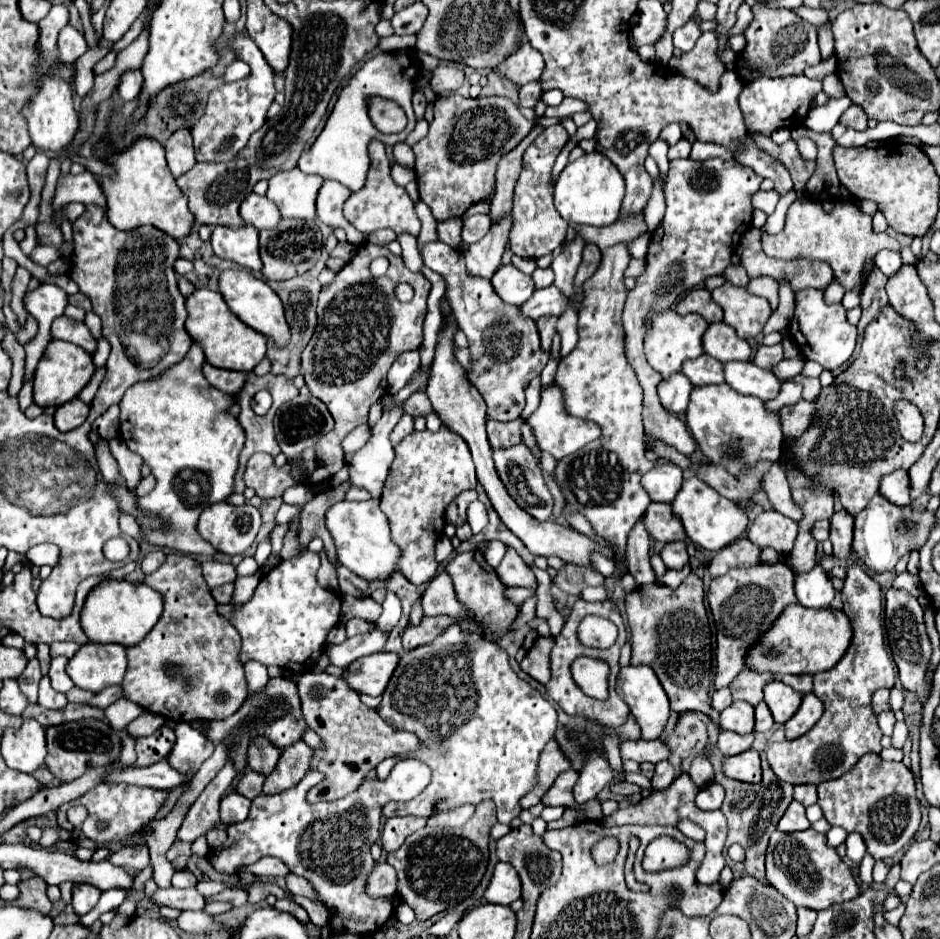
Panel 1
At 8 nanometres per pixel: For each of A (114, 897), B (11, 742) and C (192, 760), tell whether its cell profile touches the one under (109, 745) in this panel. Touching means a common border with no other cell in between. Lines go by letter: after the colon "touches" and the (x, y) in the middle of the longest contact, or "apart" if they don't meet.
A: apart
B: touches (46, 753)
C: apart

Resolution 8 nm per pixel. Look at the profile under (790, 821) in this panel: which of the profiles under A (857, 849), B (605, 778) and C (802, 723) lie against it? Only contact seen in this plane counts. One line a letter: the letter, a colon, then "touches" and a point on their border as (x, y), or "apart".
A: apart
B: apart
C: apart

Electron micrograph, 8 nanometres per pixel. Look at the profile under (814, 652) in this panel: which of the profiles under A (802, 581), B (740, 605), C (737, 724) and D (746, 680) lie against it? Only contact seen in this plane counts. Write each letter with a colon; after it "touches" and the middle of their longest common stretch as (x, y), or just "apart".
A: touches (810, 607)
B: touches (764, 631)
C: apart
D: touches (760, 671)

